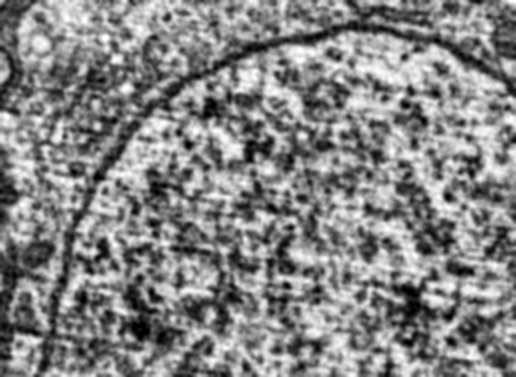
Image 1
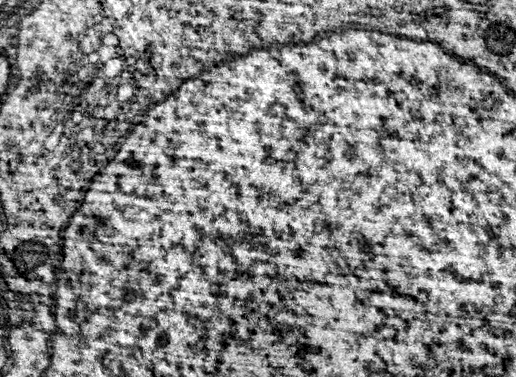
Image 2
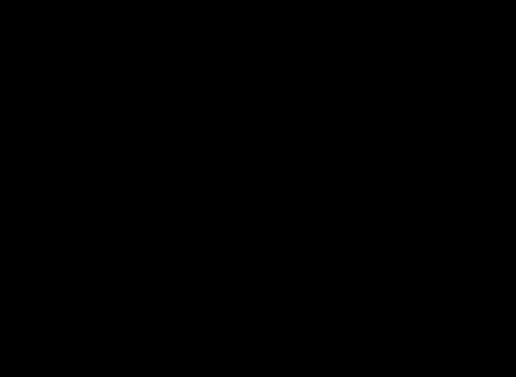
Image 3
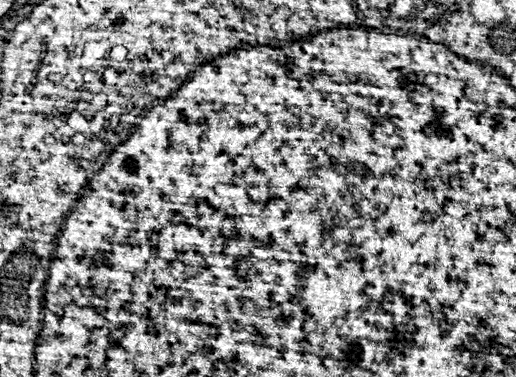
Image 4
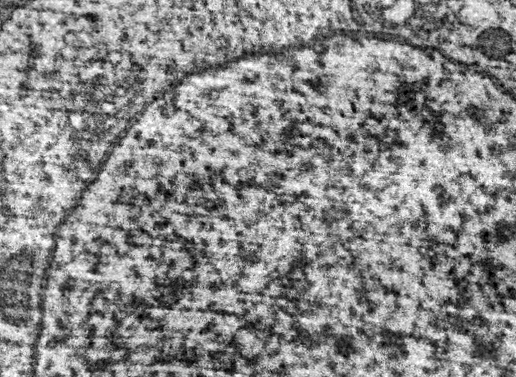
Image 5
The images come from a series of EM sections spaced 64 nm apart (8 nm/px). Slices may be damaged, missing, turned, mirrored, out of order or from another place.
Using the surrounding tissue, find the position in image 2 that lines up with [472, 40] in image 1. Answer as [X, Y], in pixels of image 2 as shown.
[465, 40]

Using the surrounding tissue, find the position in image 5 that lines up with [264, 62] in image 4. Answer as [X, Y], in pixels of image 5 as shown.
[265, 69]

